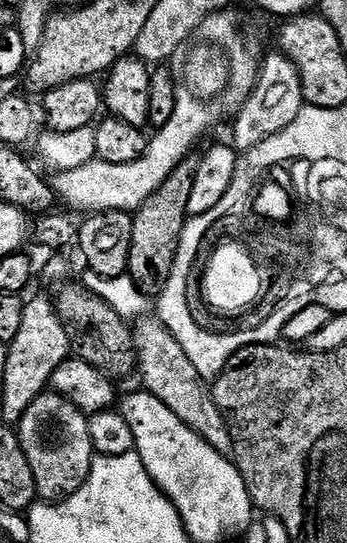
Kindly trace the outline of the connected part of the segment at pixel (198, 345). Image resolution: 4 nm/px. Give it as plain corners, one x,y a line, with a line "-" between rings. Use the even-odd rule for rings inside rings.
177,245
176,257
173,259
173,271
169,274
168,281
162,286
157,294
158,311
157,318
162,324
173,333
181,348
184,349
196,371
200,373
202,379
208,383
218,379
220,373
227,367
227,361
237,353
240,341
228,333
214,333
198,325
195,312
190,305
189,291
187,289
187,277
194,259
198,255
199,249
196,247
181,247

